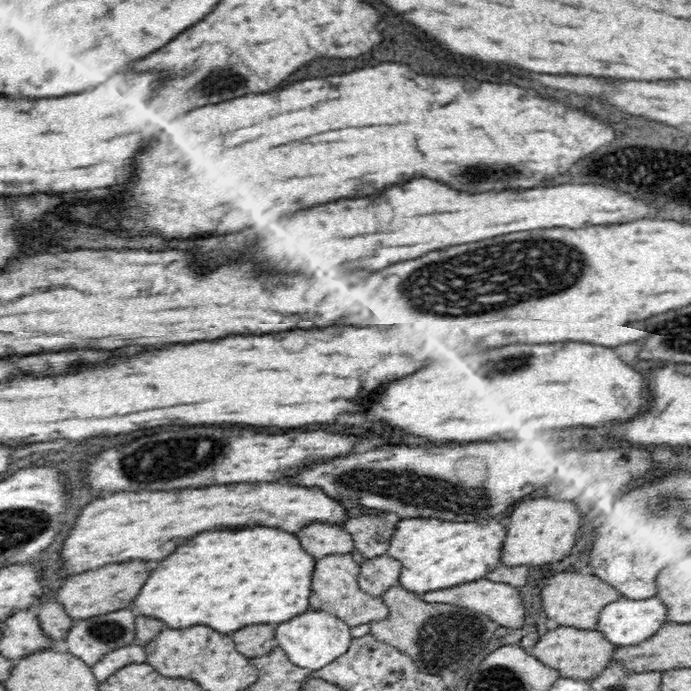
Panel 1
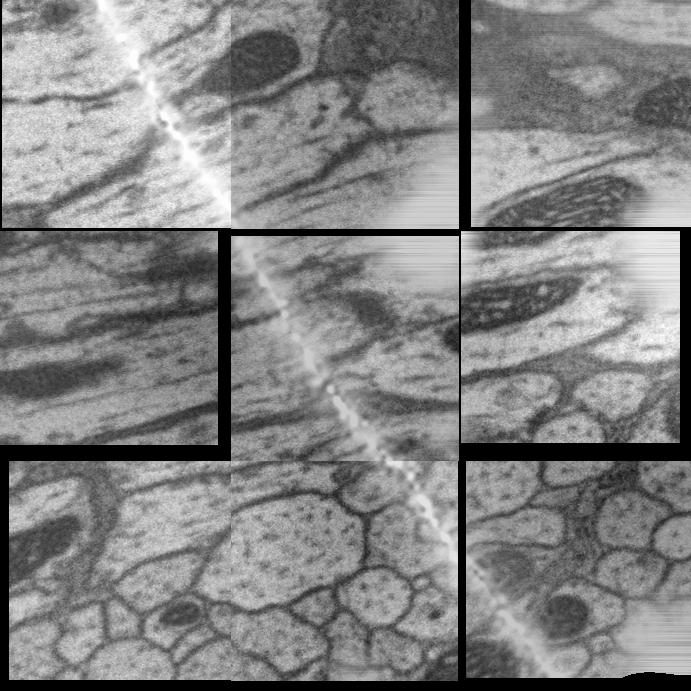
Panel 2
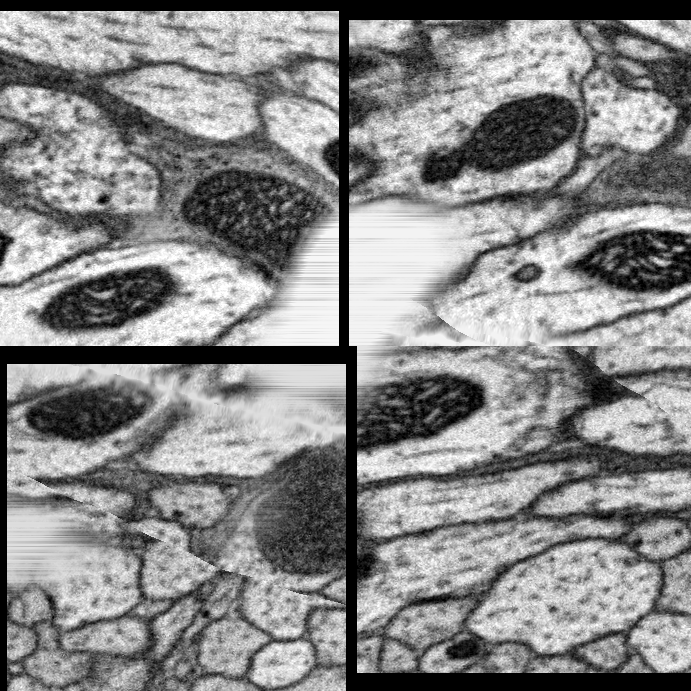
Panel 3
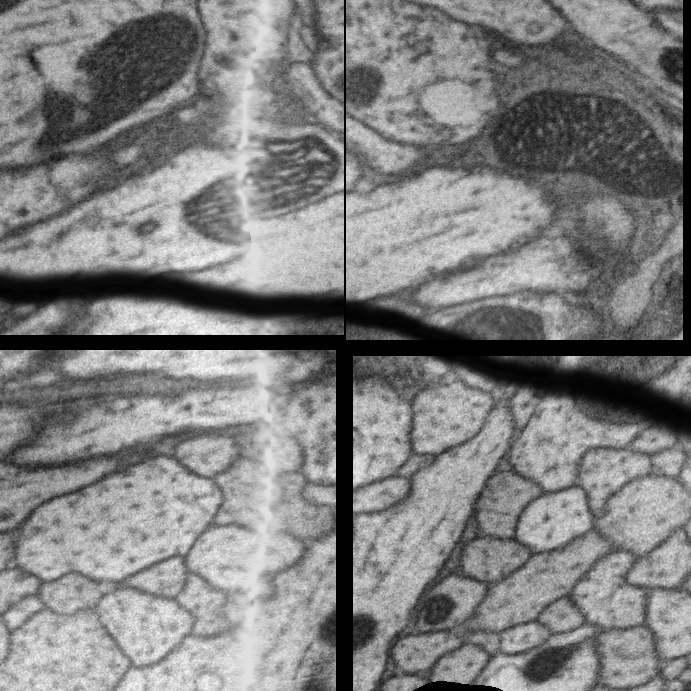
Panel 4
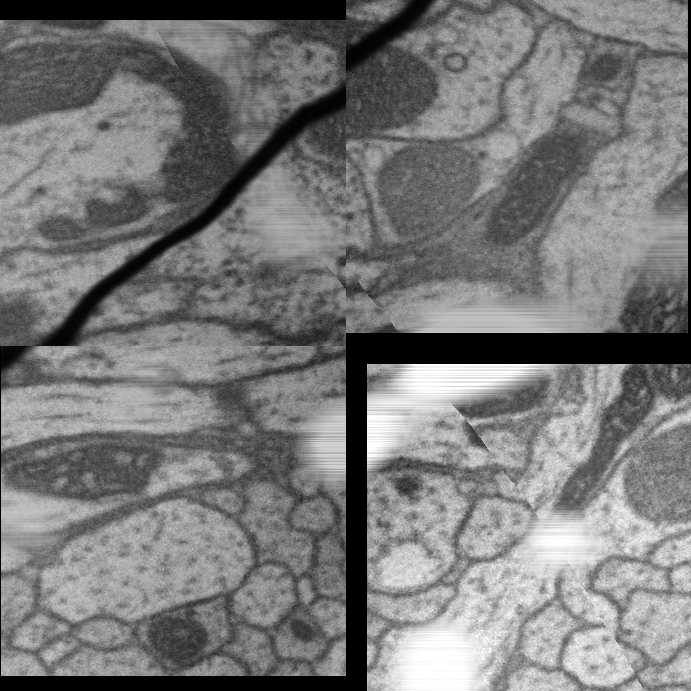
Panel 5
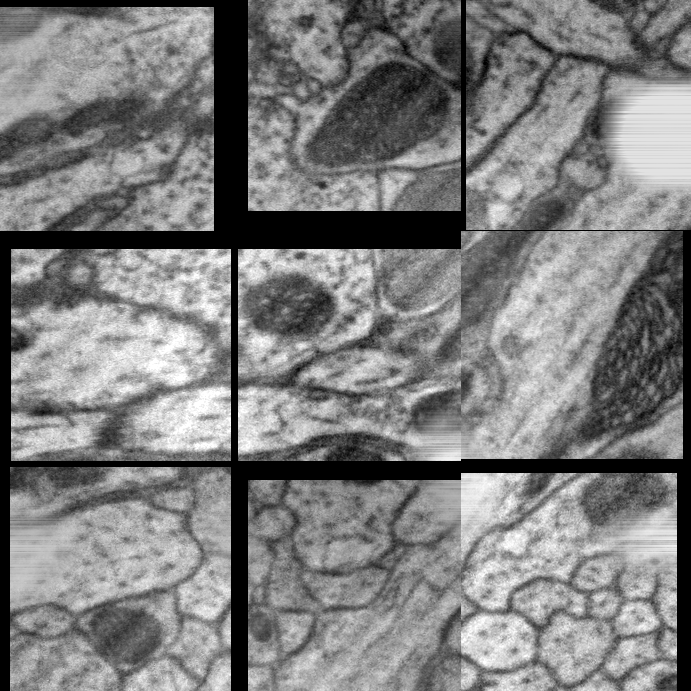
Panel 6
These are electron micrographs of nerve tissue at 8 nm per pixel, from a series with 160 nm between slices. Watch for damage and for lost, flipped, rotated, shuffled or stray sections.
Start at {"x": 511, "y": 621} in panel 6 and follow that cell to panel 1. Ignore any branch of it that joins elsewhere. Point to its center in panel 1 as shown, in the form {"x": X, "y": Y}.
{"x": 626, "y": 622}

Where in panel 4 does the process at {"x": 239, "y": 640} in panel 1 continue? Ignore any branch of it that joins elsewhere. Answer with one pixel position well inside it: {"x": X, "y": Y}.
{"x": 169, "y": 579}

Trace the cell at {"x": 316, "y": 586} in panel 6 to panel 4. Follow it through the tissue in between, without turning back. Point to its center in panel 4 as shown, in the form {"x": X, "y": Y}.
{"x": 378, "y": 498}

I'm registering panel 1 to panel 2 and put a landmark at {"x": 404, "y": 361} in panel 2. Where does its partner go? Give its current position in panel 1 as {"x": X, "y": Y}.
{"x": 365, "y": 398}

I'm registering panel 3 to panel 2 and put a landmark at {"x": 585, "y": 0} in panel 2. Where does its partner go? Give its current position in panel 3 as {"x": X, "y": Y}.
{"x": 161, "y": 82}

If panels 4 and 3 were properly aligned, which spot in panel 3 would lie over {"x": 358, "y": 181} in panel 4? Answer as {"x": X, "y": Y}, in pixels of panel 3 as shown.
{"x": 29, "y": 258}

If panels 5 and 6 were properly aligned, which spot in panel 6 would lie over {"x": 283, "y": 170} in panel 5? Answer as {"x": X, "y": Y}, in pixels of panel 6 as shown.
{"x": 309, "y": 157}

